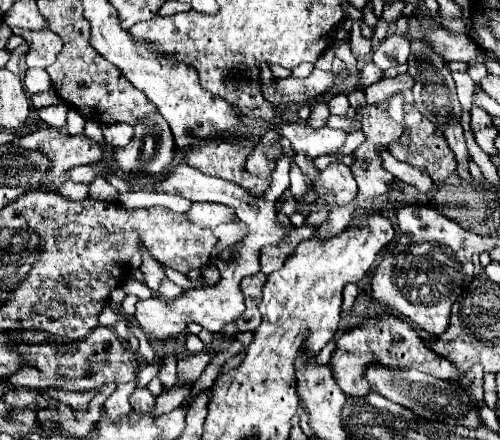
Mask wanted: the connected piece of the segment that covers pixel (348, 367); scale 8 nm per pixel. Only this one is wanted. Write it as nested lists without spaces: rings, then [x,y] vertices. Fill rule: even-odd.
[[[393,316],[367,320],[363,326],[351,328],[351,330],[347,330],[345,334],[341,334],[337,338],[337,350],[335,350],[333,358],[331,358],[331,368],[333,368],[333,376],[337,376],[339,388],[347,396],[363,398],[363,396],[367,396],[371,392],[371,390],[361,390],[361,388],[351,390],[351,386],[355,388],[355,382],[363,380],[365,368],[369,364],[383,364],[383,366],[391,366],[391,368],[417,368],[417,370],[421,370],[425,374],[433,374],[435,378],[447,380],[447,382],[451,382],[455,386],[461,386],[463,378],[467,378],[469,382],[475,380],[471,370],[467,370],[467,372],[457,370],[451,362],[447,362],[445,358],[435,354],[431,348],[427,348],[423,344],[423,340],[419,338],[419,334],[409,324],[405,324],[403,320],[393,318]]]

